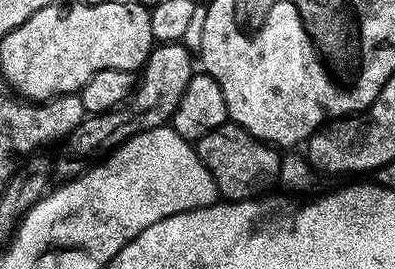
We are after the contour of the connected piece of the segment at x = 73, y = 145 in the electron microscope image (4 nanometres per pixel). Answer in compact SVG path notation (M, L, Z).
M157 45L145 60L139 80L128 100L105 113L87 115L73 128L72 133L60 142L61 154L56 154L55 157L56 176L58 173L62 182L72 181L93 168L98 161L108 157L114 149L126 145L135 135L168 126L194 72L195 57L186 45Z

